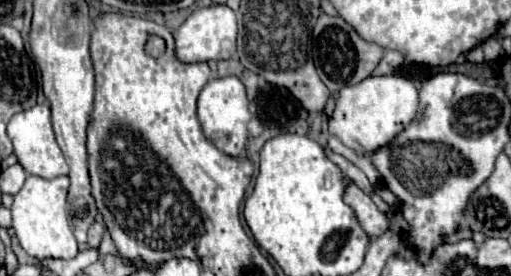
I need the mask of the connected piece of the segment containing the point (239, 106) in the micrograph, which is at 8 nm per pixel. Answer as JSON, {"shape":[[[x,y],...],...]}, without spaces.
{"shape":[[[221,77],[211,79],[199,93],[197,99],[197,119],[201,123],[201,129],[205,137],[223,153],[231,157],[241,157],[247,143],[247,123],[251,119],[249,107],[247,107],[247,95],[245,85],[237,77]]]}

